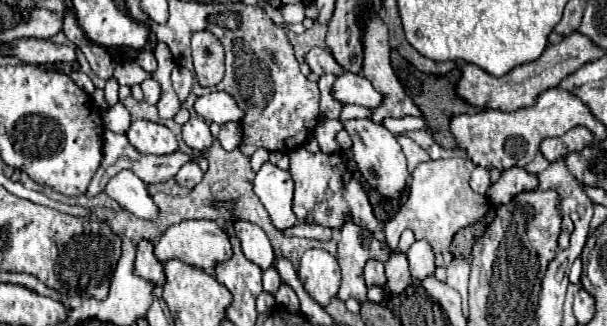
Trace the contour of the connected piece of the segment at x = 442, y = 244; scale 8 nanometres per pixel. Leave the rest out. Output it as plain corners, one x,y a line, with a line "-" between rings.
448,158
448,160
428,160
422,162
412,172
412,184
410,184
410,196
406,204
398,210
398,214
384,224
384,236
386,246
394,252
400,240
400,234
404,230
412,230
416,240
428,240
428,244
434,248
434,252
442,254
446,262
450,262
454,256
450,252
450,242
454,234
460,228
466,228
474,222
478,222
488,212
488,198
484,194
478,194
470,188
470,172
474,170
474,164
466,158

